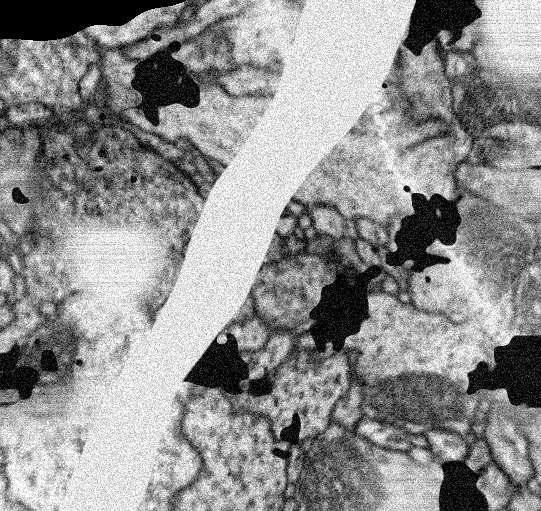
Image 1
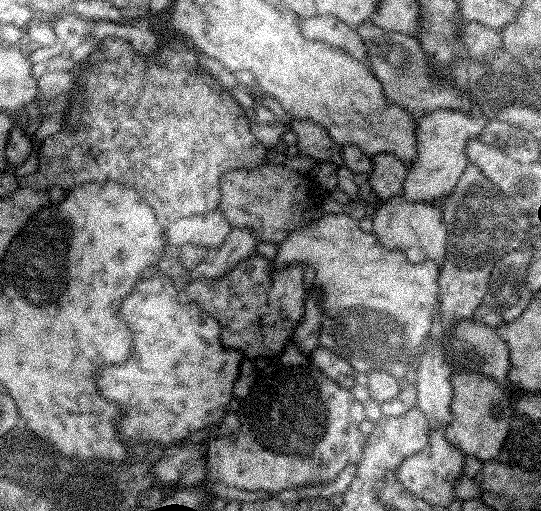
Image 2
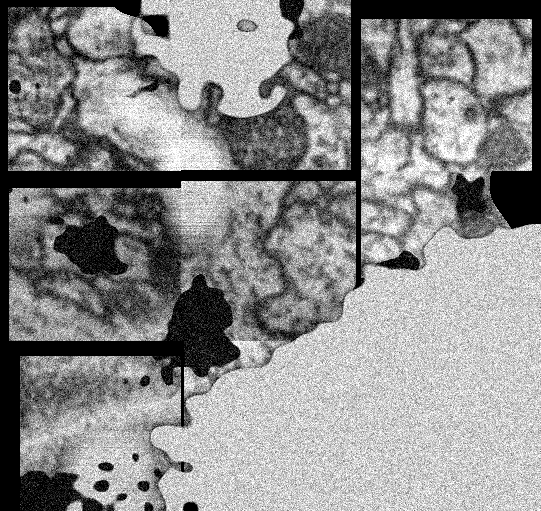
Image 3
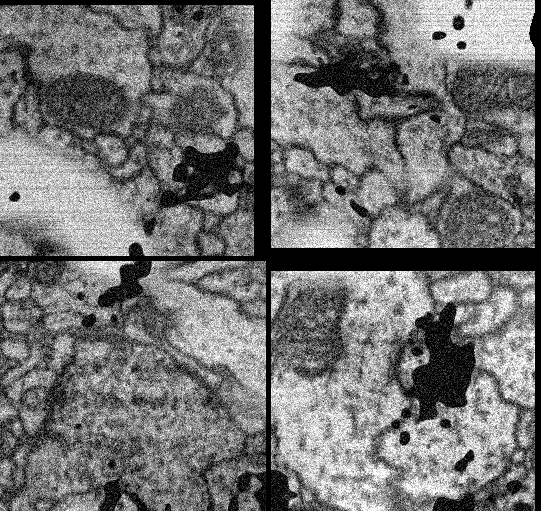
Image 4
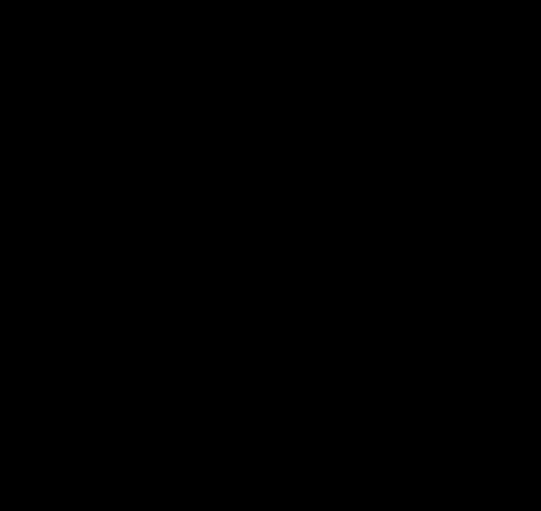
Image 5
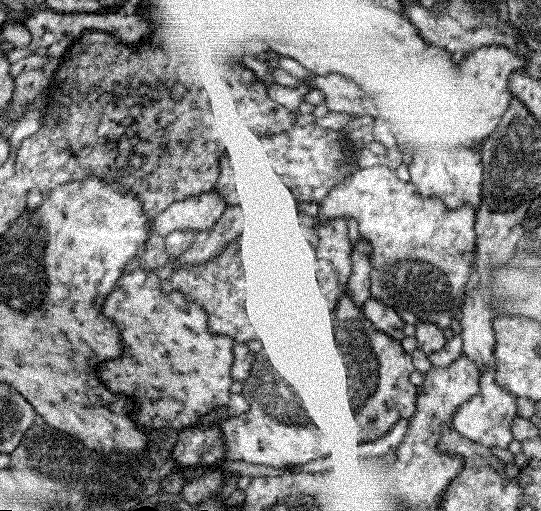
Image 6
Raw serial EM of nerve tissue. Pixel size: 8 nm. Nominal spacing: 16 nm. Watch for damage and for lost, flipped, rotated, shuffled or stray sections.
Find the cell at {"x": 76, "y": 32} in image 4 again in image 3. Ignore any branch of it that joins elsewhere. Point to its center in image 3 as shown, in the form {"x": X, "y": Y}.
{"x": 338, "y": 14}

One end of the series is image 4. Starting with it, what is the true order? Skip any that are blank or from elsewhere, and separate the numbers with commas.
4, 1, 2, 6, 3

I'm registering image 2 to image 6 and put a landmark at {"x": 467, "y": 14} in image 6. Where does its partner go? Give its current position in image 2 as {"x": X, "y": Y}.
{"x": 428, "y": 76}

